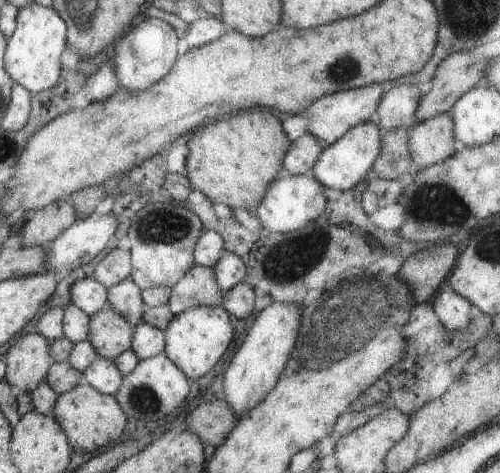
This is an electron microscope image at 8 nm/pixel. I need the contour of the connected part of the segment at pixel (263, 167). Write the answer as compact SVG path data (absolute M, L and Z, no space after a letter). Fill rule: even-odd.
M240 110L192 131L186 141L186 177L167 173L161 180L162 187L175 203L182 203L196 190L214 204L250 211L262 201L266 187L283 172L282 157L288 147L290 139L286 139L278 117L266 111Z

